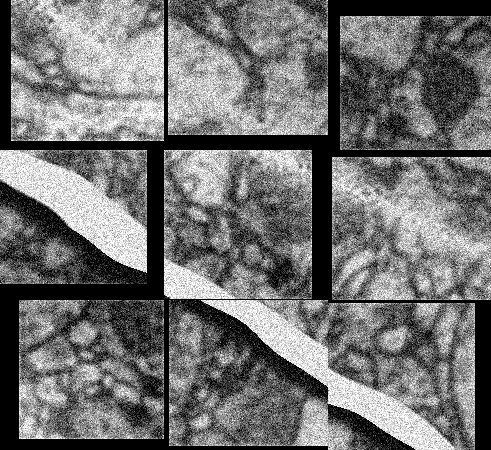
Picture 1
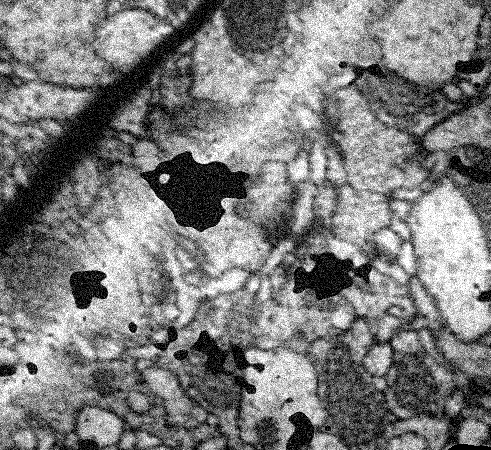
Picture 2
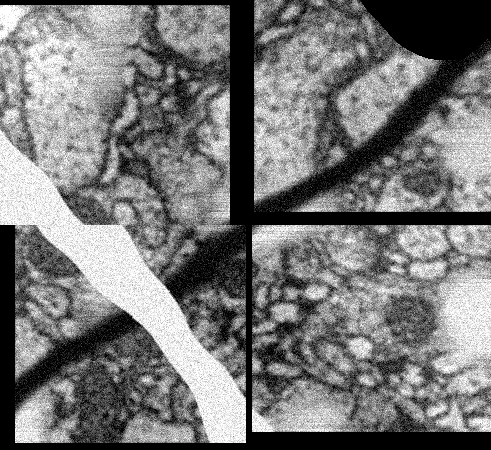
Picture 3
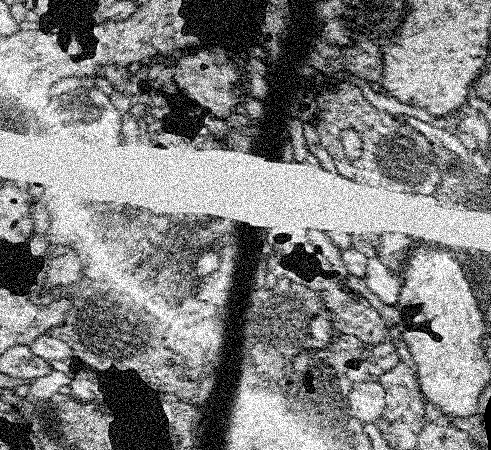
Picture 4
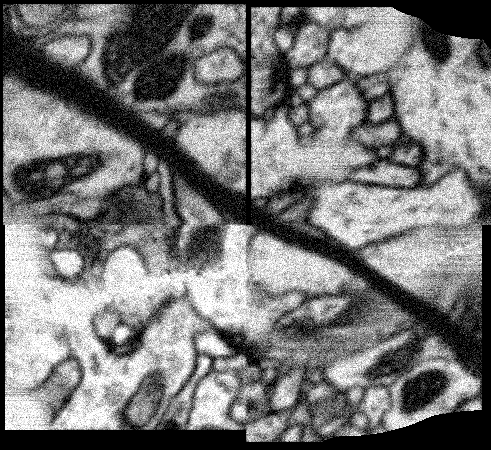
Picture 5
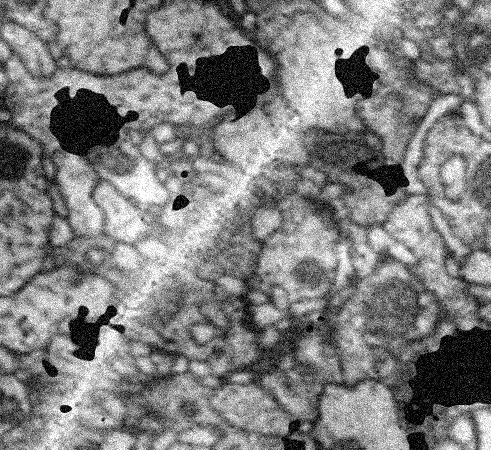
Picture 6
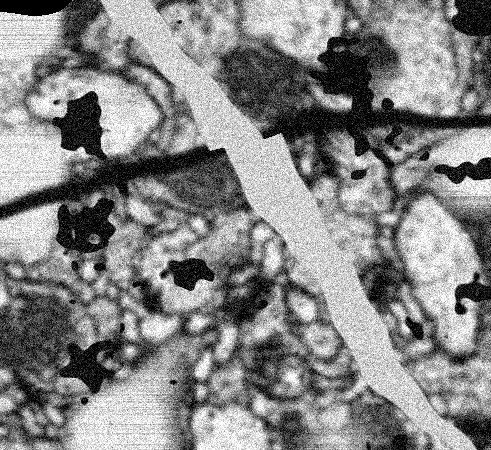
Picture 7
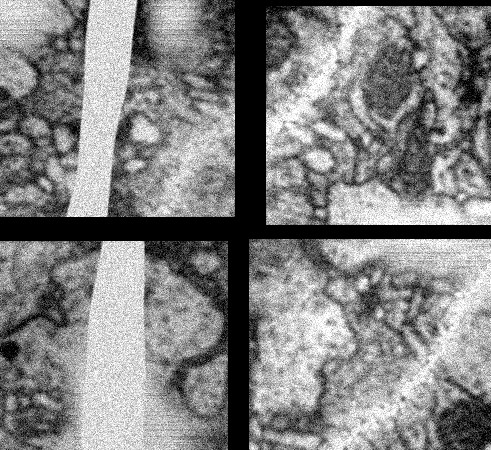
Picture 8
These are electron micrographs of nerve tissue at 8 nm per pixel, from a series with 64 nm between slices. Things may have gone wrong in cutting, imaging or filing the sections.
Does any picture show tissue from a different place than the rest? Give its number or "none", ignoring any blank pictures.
5

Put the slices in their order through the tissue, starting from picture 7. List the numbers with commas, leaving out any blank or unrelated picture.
7, 2, 1, 4, 6, 3, 8

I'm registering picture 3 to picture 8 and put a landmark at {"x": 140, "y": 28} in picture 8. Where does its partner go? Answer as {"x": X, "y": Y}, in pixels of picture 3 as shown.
{"x": 367, "y": 249}

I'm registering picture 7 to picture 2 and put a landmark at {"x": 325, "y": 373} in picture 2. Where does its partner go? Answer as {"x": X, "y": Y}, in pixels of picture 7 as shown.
{"x": 276, "y": 433}

